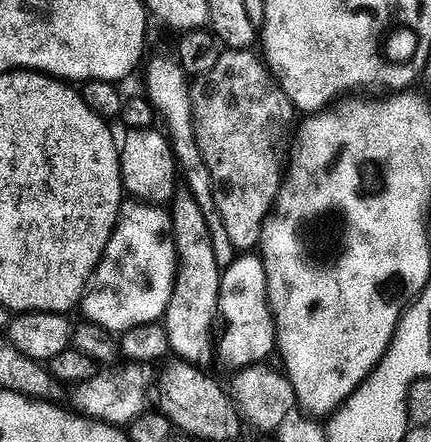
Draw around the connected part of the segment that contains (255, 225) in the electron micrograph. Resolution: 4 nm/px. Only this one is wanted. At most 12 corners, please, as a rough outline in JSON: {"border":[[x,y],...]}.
{"border":[[254,51],[191,88],[198,156],[238,251],[257,250],[296,133]]}

